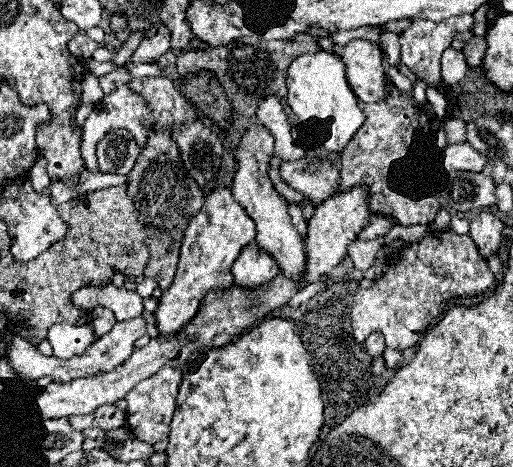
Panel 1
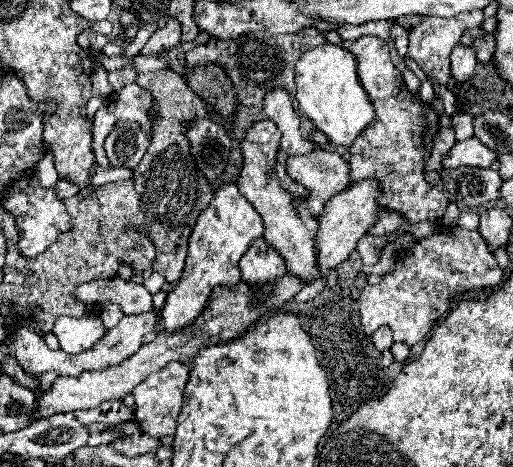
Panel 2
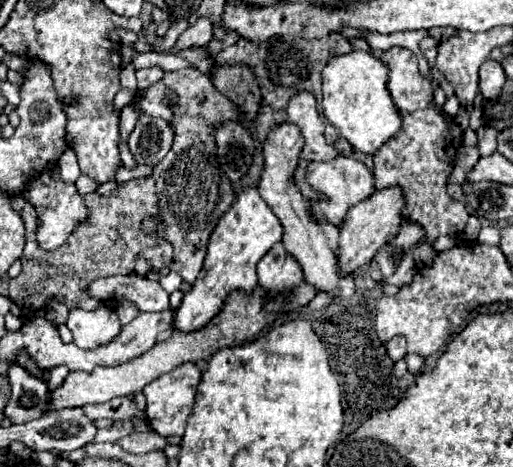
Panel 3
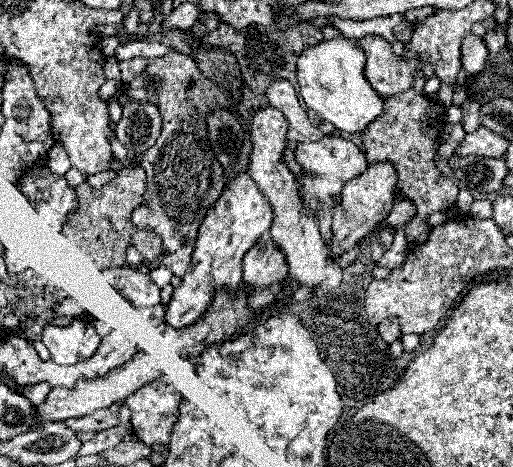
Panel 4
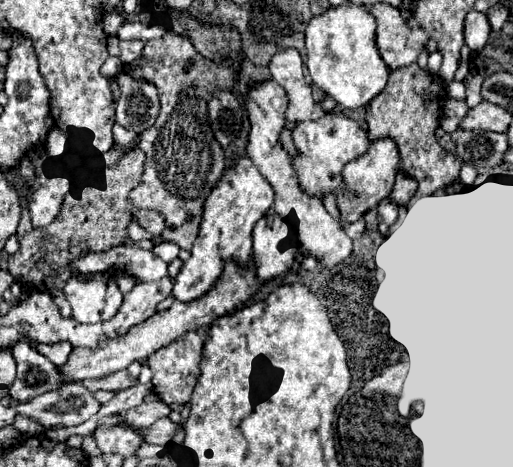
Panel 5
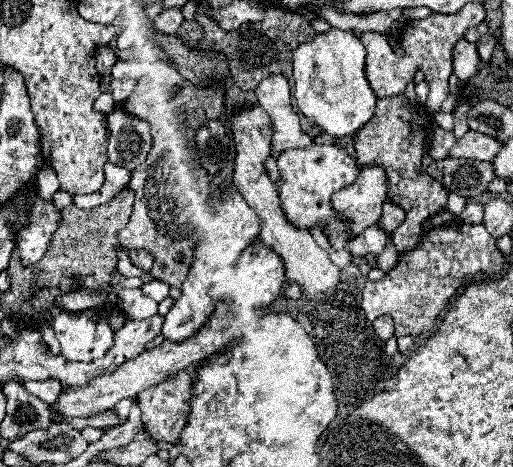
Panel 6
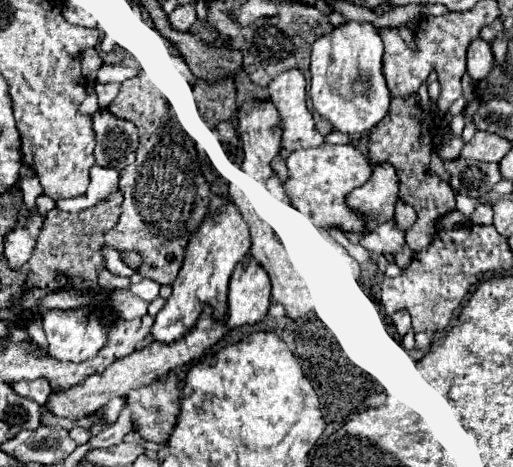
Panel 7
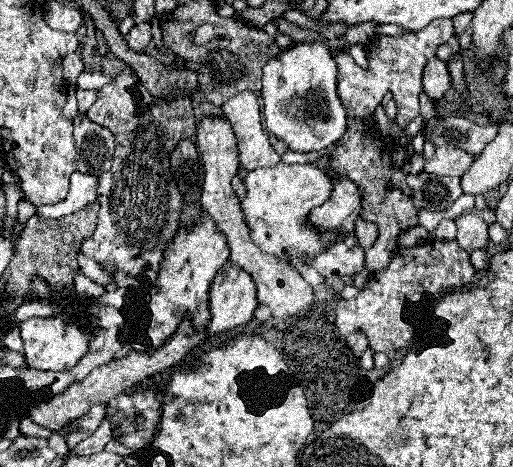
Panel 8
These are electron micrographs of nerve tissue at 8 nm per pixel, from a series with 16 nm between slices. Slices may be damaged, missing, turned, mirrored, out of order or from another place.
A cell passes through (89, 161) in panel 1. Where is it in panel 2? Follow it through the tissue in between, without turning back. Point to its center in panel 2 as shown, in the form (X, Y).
(131, 104)

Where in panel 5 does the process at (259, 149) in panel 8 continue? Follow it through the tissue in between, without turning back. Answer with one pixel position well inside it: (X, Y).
(286, 66)

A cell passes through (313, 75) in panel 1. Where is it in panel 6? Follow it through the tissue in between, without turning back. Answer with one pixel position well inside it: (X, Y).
(331, 87)

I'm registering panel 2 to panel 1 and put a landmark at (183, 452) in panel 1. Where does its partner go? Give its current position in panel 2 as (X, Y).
(189, 447)

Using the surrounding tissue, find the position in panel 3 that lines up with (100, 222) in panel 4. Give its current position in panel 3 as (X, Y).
(107, 231)

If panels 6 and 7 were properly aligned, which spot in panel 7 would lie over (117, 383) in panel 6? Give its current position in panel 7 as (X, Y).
(106, 383)

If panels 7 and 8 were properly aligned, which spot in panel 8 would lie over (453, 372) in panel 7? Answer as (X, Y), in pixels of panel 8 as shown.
(413, 390)

